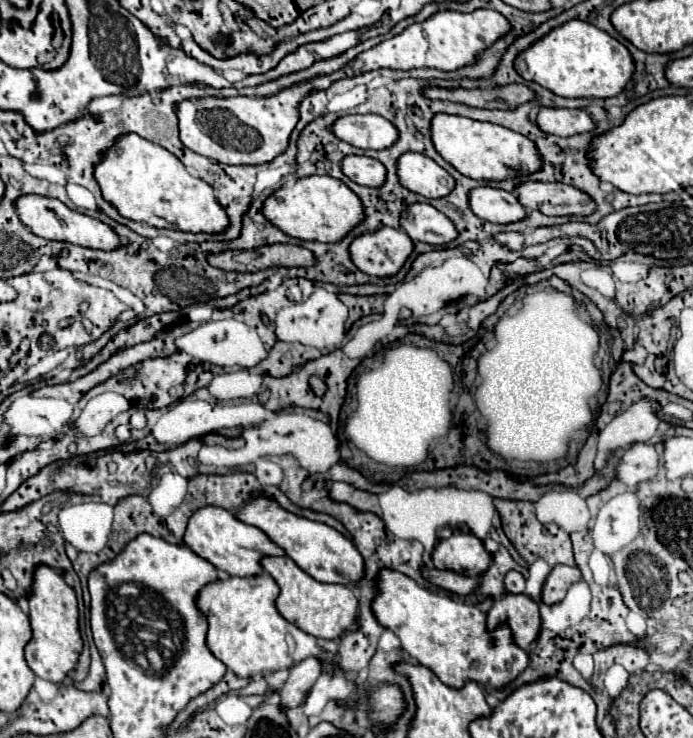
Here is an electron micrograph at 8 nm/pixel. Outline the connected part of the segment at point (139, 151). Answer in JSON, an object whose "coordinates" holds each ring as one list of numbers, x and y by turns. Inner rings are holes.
{"coordinates":[[135,133,119,135,113,147,101,153,93,175,103,199,127,219,189,233,219,233,229,225,223,207,215,201,213,189,205,181,189,175,173,153]]}

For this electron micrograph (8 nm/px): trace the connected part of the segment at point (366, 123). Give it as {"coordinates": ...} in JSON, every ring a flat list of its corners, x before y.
{"coordinates":[[345,115,333,123,337,139,359,149,385,149,399,137,391,121,381,115]]}

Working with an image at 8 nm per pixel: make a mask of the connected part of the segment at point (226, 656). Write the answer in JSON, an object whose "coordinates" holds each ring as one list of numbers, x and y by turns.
{"coordinates":[[269,573,217,579,205,585,197,595,197,609,209,623,207,647,237,677,251,677,253,673,275,673,307,659,309,655,321,657,323,653,313,635,307,635,277,613,277,595,279,587]]}

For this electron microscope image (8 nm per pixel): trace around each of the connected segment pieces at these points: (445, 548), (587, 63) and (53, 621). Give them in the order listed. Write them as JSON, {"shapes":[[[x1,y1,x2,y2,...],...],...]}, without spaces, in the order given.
{"shapes":[[[453,533,449,539,441,539,439,545,433,549,431,559,437,569,451,569,465,577,479,577,491,565,491,553,485,551,483,541,477,539,473,533]],[[579,19,553,27,543,39,521,51,513,65,525,81,535,81,561,97,615,97,623,91,635,69,625,45]],[[49,565,35,567,33,585,29,593,29,617,31,617,33,637,25,645,25,659,37,677,53,683,61,683,65,675,77,665,77,657,83,649,83,641,79,635,79,613,77,613,75,591]]]}

